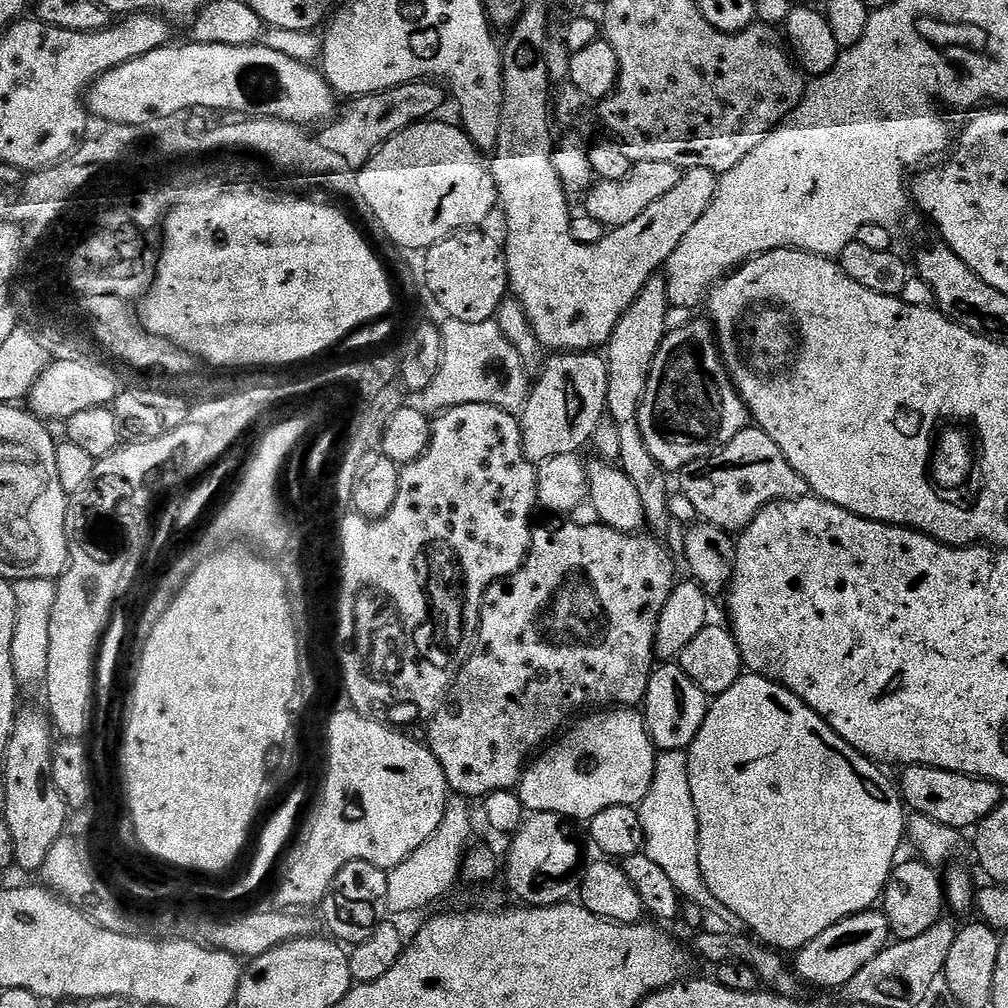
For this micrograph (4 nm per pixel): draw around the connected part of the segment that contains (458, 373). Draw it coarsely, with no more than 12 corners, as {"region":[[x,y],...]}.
{"region":[[445,319],[423,407],[493,404],[516,414],[530,391],[495,319]]}

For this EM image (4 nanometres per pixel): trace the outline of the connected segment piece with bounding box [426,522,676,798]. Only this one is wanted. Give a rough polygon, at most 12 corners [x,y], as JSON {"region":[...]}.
{"region":[[533,527],[426,747],[515,789],[579,708],[643,705],[676,564]]}

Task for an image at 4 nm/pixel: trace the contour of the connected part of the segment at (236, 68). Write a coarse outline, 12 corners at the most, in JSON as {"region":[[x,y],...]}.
{"region":[[165,43],[101,72],[89,113],[152,126],[187,108],[301,126],[323,71],[267,43]]}

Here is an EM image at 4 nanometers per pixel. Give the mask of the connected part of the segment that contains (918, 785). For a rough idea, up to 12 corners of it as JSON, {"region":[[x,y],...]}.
{"region":[[921,764],[898,791],[915,815],[975,829],[1002,803],[992,780]]}

